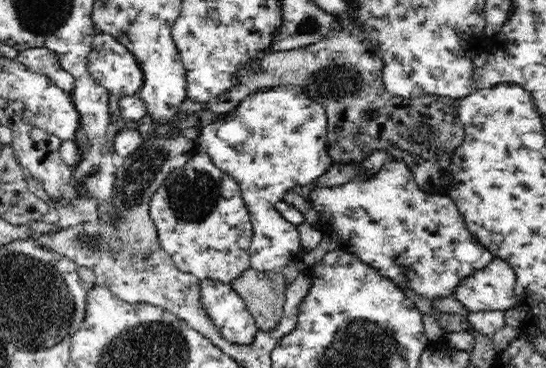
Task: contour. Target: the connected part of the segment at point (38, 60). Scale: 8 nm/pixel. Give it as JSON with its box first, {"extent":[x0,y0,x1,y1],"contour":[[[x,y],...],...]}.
{"extent":[16,47,74,95],"contour":[[[35,47],[34,49],[19,51],[16,59],[24,64],[28,70],[45,75],[71,95],[71,91],[74,89],[73,75],[62,69],[57,55],[50,49]]]}

